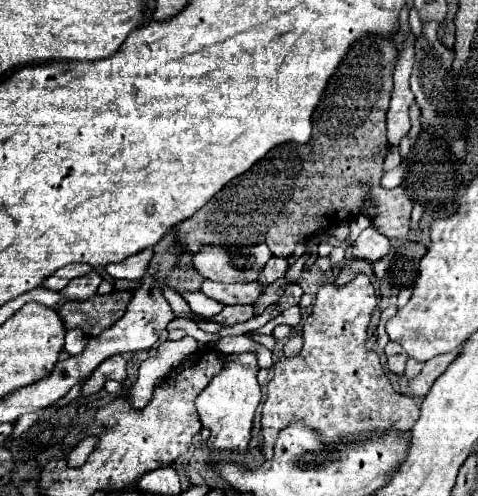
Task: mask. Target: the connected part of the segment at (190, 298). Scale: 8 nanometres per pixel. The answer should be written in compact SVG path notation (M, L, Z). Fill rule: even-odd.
M179 291L179 295L189 303L189 307L191 307L193 313L205 318L213 317L225 306L222 302L213 301L211 297L205 297L205 293L201 293L201 291L197 291L197 293Z

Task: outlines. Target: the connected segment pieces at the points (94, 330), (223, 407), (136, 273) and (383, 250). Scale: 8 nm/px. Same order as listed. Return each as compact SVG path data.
M113 291L89 301L67 301L57 311L67 329L83 329L89 337L95 337L123 317L131 297L131 291Z
M255 353L229 355L225 359L225 369L221 369L221 373L217 373L209 381L209 385L199 393L195 405L201 417L201 425L211 431L209 437L211 451L223 451L223 449L239 453L247 451L255 412L261 403L261 387L257 383L257 373L259 367Z
M143 249L141 253L135 253L119 263L107 265L107 273L113 279L129 279L129 281L141 281L147 275L149 261L153 257L153 249Z
M367 227L365 231L361 231L361 235L357 237L351 249L353 249L351 253L355 259L365 259L365 261L375 263L389 253L389 239L381 235L377 229Z

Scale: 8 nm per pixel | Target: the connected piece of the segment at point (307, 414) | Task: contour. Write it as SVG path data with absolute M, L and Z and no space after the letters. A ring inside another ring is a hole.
M357 275L349 285L335 287L333 283L323 283L317 291L315 305L309 317L303 323L303 349L299 355L287 359L281 357L273 367L267 383L267 399L263 403L261 413L261 431L263 431L263 453L265 459L273 453L273 441L277 433L291 425L293 421L303 421L311 429L321 433L321 441L365 441L365 437L373 437L373 433L385 433L385 429L401 429L411 431L411 425L419 419L419 403L403 393L395 393L391 387L379 355L365 347L367 325L371 311L377 305L375 289L369 283L367 275Z

